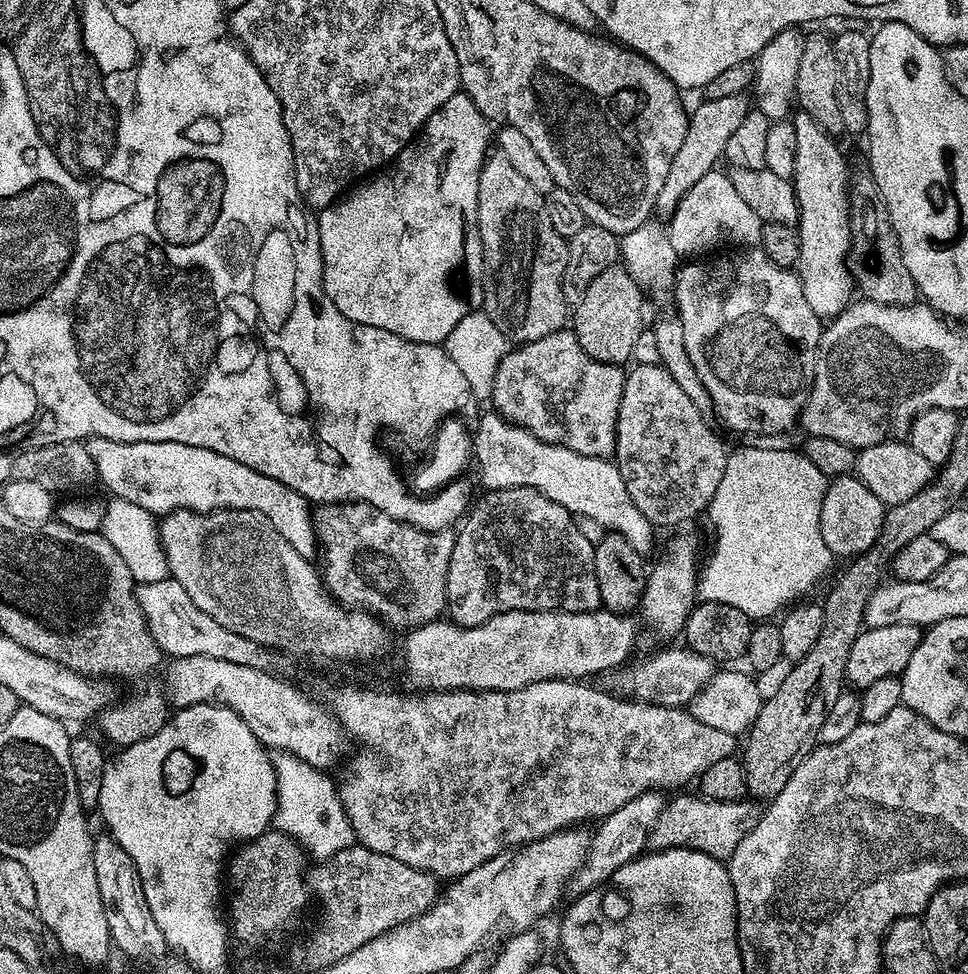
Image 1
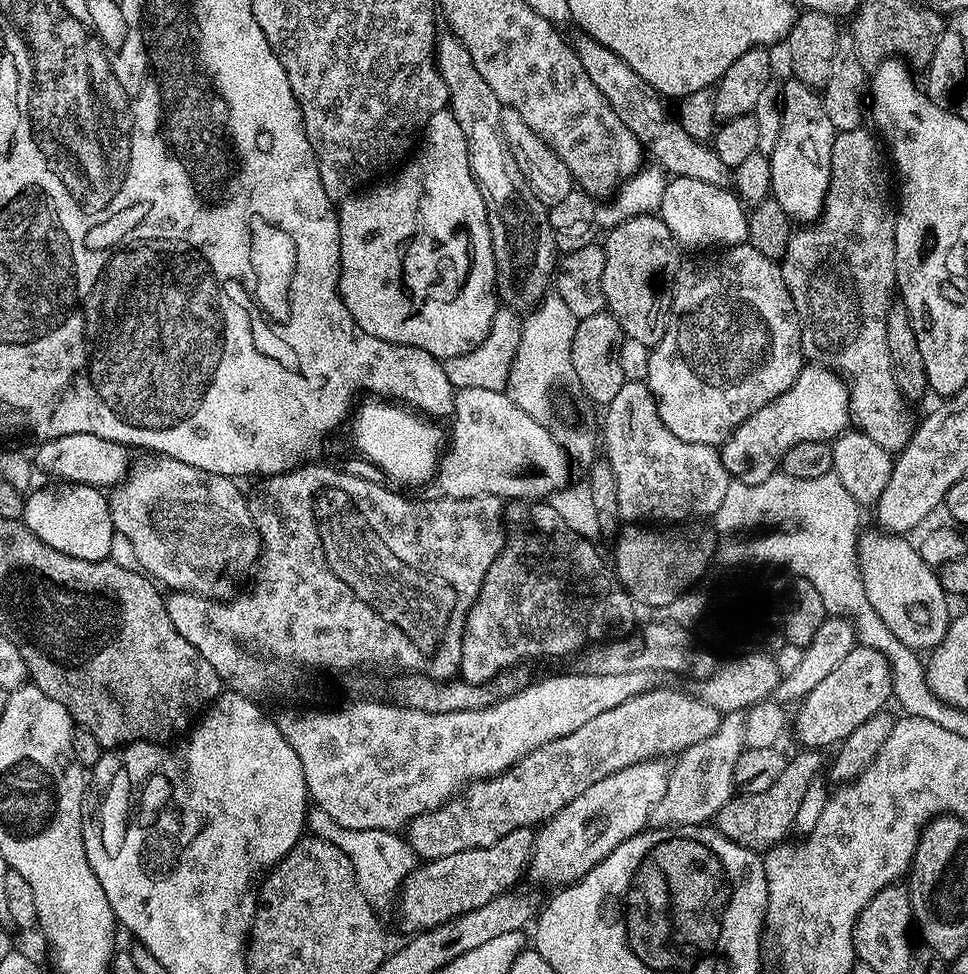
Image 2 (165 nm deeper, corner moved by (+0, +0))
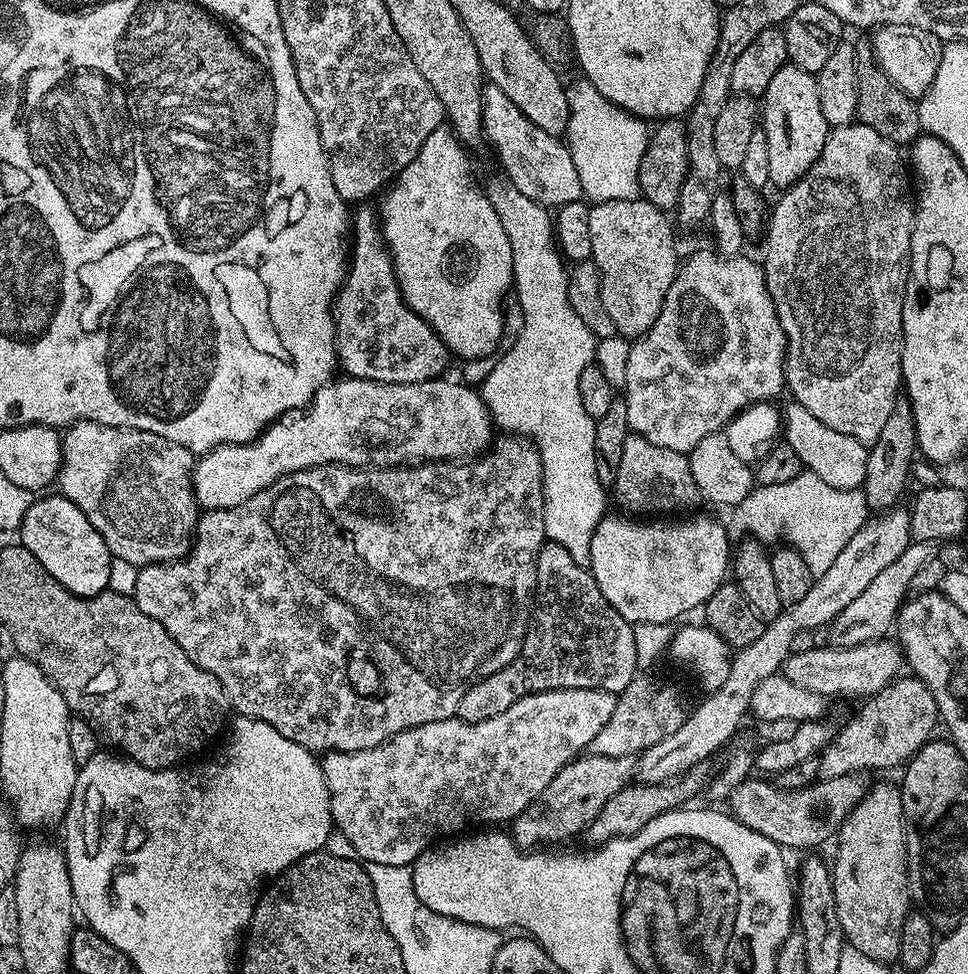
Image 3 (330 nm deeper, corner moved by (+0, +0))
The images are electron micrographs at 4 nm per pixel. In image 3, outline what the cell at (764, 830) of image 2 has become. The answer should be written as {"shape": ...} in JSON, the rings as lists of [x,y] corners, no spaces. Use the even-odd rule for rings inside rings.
{"shape":[[[911,674],[901,675],[861,704],[864,705],[849,718],[848,725],[841,732],[839,729],[820,753],[821,777],[841,776],[872,768],[899,769],[928,743],[935,733],[932,731],[936,724],[938,728],[940,711],[934,702],[934,694],[930,694],[927,686]]]}

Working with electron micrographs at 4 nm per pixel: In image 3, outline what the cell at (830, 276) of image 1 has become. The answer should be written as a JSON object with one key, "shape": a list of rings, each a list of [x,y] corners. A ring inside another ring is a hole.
{"shape":[[[791,62],[780,67],[762,97],[762,129],[766,134],[771,183],[777,184],[780,190],[798,183],[810,166],[818,162],[830,131],[826,118],[822,118],[822,102],[818,102],[818,86],[813,73]]]}

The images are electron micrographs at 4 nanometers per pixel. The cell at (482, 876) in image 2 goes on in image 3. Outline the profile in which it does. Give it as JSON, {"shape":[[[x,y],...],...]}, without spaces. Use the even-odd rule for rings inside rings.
{"shape":[[[580,754],[576,756],[568,765],[561,770],[510,822],[510,835],[512,841],[525,850],[535,849],[537,846],[558,846],[562,840],[568,840],[571,836],[579,837],[602,806],[618,794],[634,776],[634,760],[630,756],[619,756],[610,758],[609,756],[597,756],[595,754]]]}

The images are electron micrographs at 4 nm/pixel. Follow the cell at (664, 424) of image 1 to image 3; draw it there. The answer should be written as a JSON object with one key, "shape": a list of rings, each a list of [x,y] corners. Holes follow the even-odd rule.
{"shape":[[[629,434],[626,444],[622,446],[622,463],[618,465],[614,491],[616,491],[617,502],[625,508],[621,509],[628,514],[684,514],[687,513],[684,512],[687,508],[696,508],[702,504],[698,482],[694,482],[688,456],[683,452],[654,446],[654,442],[635,434]]]}

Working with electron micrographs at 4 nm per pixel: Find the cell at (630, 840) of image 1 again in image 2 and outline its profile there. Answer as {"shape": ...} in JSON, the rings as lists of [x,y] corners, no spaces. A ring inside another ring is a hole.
{"shape":[[[729,712],[721,719],[718,730],[710,734],[710,738],[702,738],[702,742],[679,753],[668,779],[666,794],[662,794],[662,802],[658,802],[652,812],[652,820],[660,826],[708,824],[737,791],[734,766],[745,747],[745,717],[739,712]]]}

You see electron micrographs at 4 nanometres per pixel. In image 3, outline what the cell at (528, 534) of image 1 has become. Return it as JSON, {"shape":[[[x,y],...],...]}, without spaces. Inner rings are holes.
{"shape":[[[545,543],[536,559],[536,590],[534,608],[536,613],[530,616],[530,627],[525,631],[520,645],[519,657],[502,670],[484,680],[477,680],[462,694],[458,702],[456,716],[468,724],[486,722],[486,718],[494,718],[494,714],[502,714],[502,710],[510,710],[518,698],[526,698],[530,694],[538,694],[546,690],[602,690],[603,692],[622,693],[637,676],[636,655],[634,654],[634,630],[614,606],[606,602],[602,590],[598,590],[598,582],[592,577],[588,568],[578,566],[570,554],[556,543]]]}

